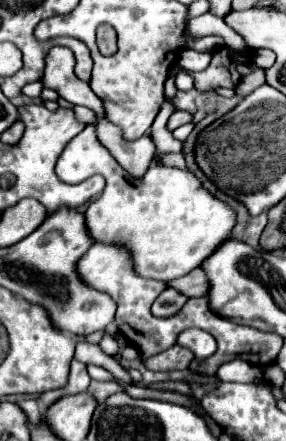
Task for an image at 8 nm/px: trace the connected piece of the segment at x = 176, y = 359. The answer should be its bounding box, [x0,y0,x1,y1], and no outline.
[142,344,194,370]

